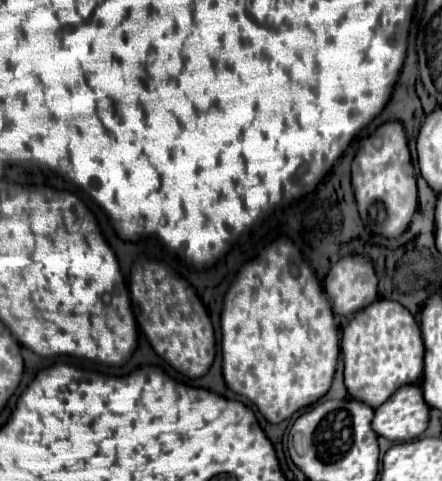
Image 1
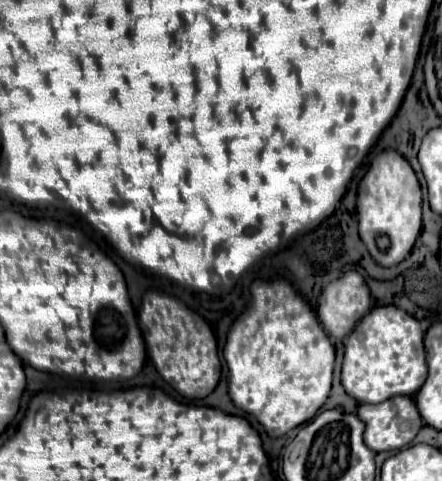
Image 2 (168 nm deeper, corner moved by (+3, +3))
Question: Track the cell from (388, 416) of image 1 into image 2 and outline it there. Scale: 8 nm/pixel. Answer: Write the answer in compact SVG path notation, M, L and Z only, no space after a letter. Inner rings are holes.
M394 396L382 404L360 404L358 412L360 420L364 422L364 442L372 452L388 452L388 450L402 450L408 446L418 430L422 428L422 418L416 410L416 404L408 396Z

